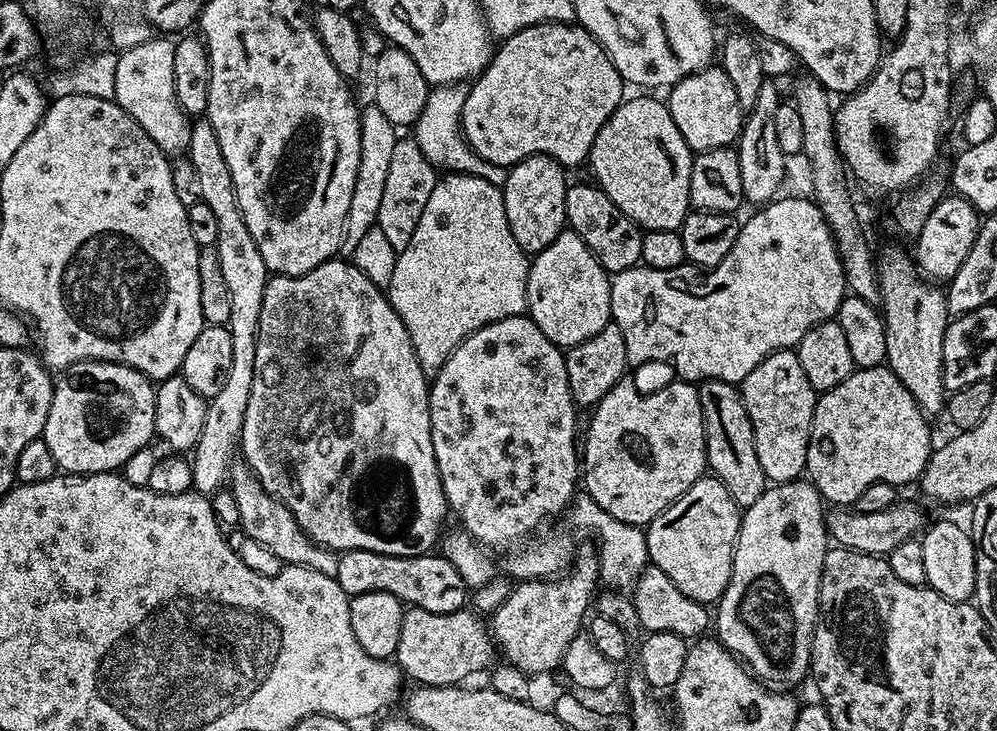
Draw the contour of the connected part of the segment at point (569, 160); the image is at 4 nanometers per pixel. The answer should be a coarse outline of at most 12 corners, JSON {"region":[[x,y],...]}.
{"region":[[576,22],[503,37],[471,81],[486,162],[584,164],[625,99]]}

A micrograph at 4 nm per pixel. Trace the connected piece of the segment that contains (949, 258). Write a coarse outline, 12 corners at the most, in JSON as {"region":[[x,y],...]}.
{"region":[[945,195],[914,240],[929,281],[958,274],[981,219],[974,205]]}

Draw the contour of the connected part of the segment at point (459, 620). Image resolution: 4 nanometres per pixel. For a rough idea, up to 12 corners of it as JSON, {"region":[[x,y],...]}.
{"region":[[405,611],[394,660],[447,688],[493,663],[475,611]]}

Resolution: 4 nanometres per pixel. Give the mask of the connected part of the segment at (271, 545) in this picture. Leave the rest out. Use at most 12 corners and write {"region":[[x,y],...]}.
{"region":[[233,471],[240,528],[281,565],[335,575],[315,543],[251,471]]}

